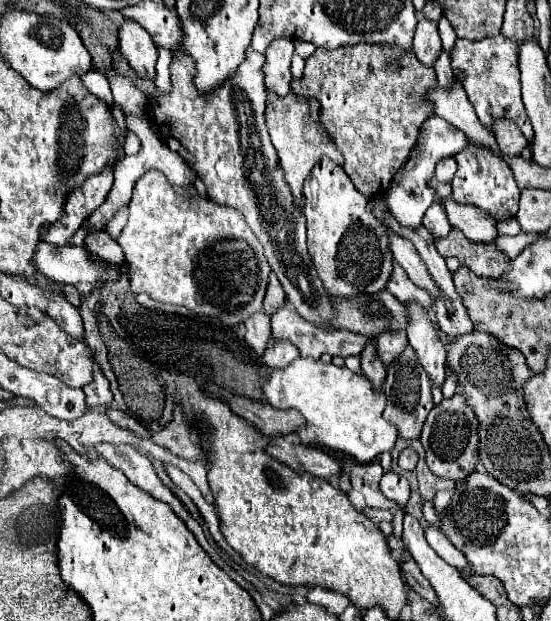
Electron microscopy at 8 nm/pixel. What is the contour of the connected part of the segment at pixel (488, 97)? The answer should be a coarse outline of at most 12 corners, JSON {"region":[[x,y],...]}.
{"region":[[456,40],[450,52],[480,124],[532,126],[514,40]]}

